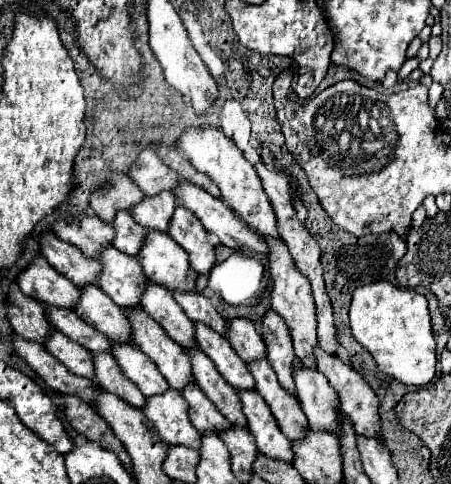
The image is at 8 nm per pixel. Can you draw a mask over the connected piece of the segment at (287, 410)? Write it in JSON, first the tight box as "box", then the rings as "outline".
{"box":[247,361,307,441],"outline":[[[255,361],[247,365],[257,381],[257,393],[267,401],[271,413],[275,415],[279,429],[289,441],[301,441],[307,433],[307,417],[299,407],[299,401],[279,385],[273,367],[267,361]]]}

